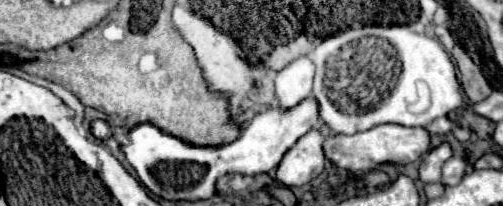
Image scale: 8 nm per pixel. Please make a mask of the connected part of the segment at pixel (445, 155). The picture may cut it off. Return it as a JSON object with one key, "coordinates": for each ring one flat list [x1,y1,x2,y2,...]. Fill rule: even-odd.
{"coordinates":[[443,143,441,147,437,149,431,149,425,157,423,157,423,163,419,167,419,179,421,183,429,185,429,183,439,183,441,179,441,167,443,163,453,155,451,147,447,143]]}

